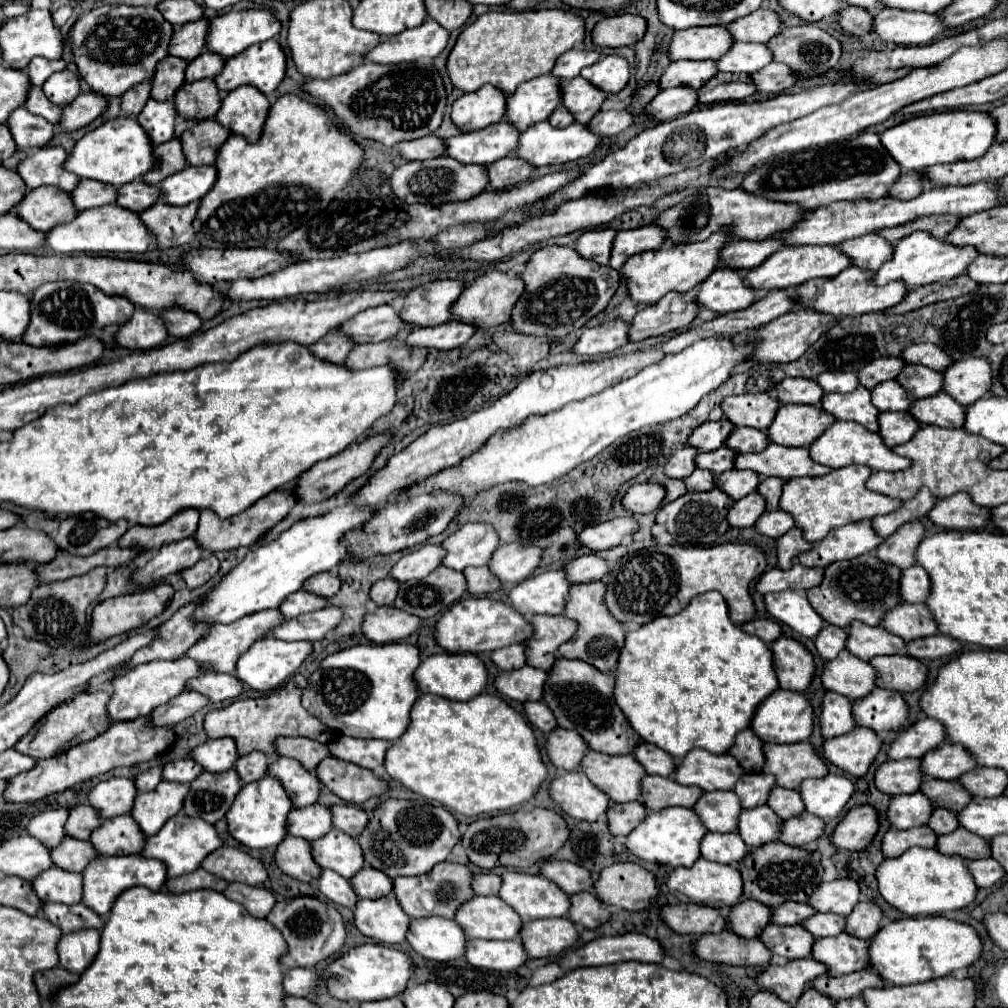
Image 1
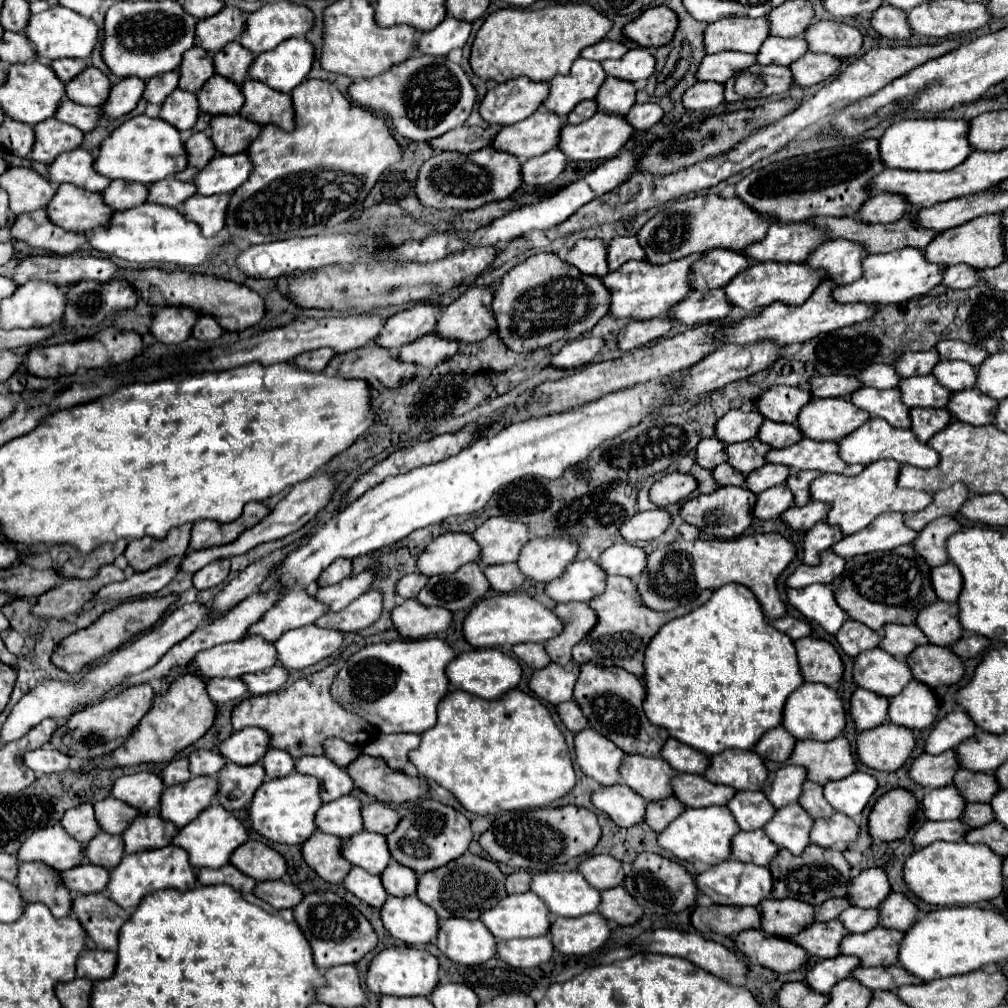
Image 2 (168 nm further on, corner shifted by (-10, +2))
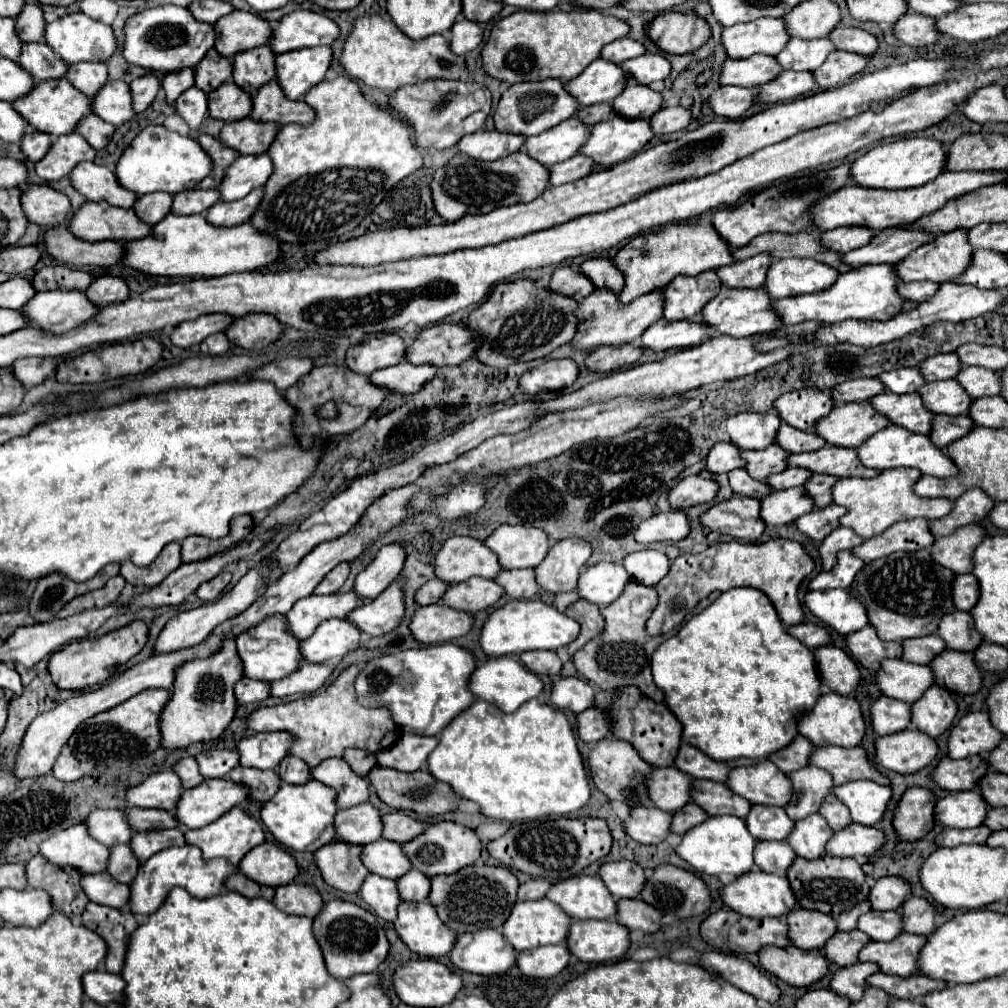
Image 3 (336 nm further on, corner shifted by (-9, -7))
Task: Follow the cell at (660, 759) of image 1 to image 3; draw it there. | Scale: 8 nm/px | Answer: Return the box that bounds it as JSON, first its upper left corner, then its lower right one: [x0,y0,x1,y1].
[675,741,729,781]

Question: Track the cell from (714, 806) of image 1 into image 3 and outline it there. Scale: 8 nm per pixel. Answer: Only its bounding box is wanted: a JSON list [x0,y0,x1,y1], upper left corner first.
[745,805,793,839]

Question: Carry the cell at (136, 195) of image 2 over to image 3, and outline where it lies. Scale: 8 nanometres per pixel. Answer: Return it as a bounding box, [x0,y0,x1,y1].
[133,193,173,225]

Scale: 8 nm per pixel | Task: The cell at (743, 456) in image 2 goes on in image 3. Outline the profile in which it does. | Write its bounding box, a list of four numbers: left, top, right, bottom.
[741,445,789,481]

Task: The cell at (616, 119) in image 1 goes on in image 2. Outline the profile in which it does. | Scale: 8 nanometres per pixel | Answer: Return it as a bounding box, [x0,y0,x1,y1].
[626,102,664,130]

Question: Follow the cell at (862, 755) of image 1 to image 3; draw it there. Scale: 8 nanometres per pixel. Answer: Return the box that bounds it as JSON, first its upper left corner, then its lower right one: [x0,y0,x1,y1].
[875,729,935,775]

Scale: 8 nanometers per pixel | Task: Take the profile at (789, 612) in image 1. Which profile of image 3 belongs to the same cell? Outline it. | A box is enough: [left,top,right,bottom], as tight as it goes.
[805,589,867,635]

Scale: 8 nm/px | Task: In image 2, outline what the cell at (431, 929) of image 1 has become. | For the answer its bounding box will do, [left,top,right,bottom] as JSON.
[438,920,496,966]

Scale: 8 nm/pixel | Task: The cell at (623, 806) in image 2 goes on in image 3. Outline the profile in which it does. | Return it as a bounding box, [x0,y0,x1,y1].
[623,805,671,843]

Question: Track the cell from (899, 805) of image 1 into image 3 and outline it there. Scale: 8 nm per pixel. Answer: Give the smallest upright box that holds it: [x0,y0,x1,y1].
[935,789,989,827]

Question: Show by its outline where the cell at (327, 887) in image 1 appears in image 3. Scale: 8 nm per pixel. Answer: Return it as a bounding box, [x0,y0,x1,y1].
[359,875,401,921]

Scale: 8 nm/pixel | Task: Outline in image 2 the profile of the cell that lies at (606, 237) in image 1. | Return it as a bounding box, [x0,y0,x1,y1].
[564,238,608,278]

